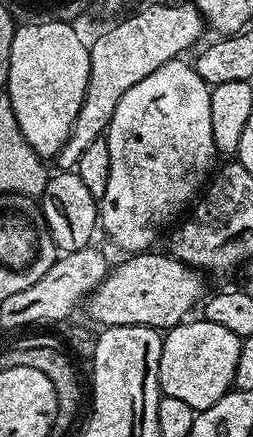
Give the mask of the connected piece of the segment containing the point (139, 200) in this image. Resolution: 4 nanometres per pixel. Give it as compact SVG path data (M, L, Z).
M176 59L165 63L157 67L153 75L145 75L141 83L129 87L129 91L121 95L121 103L117 103L117 111L113 111L113 119L105 134L109 147L109 187L105 187L105 195L97 201L99 225L102 232L104 229L111 236L112 243L124 249L127 255L148 252L159 232L200 196L217 165L213 119L209 119L211 89L194 64L186 65L185 62Z

